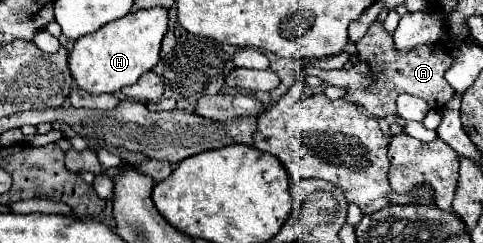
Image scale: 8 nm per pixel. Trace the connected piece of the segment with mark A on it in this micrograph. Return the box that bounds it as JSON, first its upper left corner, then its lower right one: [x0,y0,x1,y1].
[302,20,456,114]

